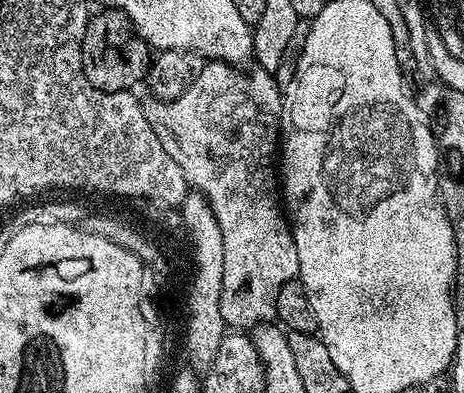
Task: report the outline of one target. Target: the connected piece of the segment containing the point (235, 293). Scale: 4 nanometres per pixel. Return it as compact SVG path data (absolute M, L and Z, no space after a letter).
M215 60L205 61L202 72L194 80L194 84L190 88L186 88L186 92L182 92L182 96L178 96L173 102L162 102L159 100L152 100L147 103L146 113L150 124L156 131L158 131L161 138L164 139L169 150L172 151L172 159L174 164L178 164L178 168L182 168L184 179L188 182L189 187L193 191L203 194L204 199L210 204L210 208L214 212L214 220L218 220L218 228L222 228L222 256L224 257L224 271L222 272L222 320L225 327L231 328L236 332L248 332L253 328L261 325L268 324L276 318L276 297L278 296L278 288L282 288L282 284L293 281L299 275L300 269L298 268L298 248L294 244L294 236L292 235L292 227L286 217L285 211L282 209L282 194L278 189L278 143L280 142L280 118L284 115L284 96L282 88L277 84L275 77L266 73L265 70L259 68L252 68L249 74L240 74L241 72L237 67L228 65L227 62L217 62Z

